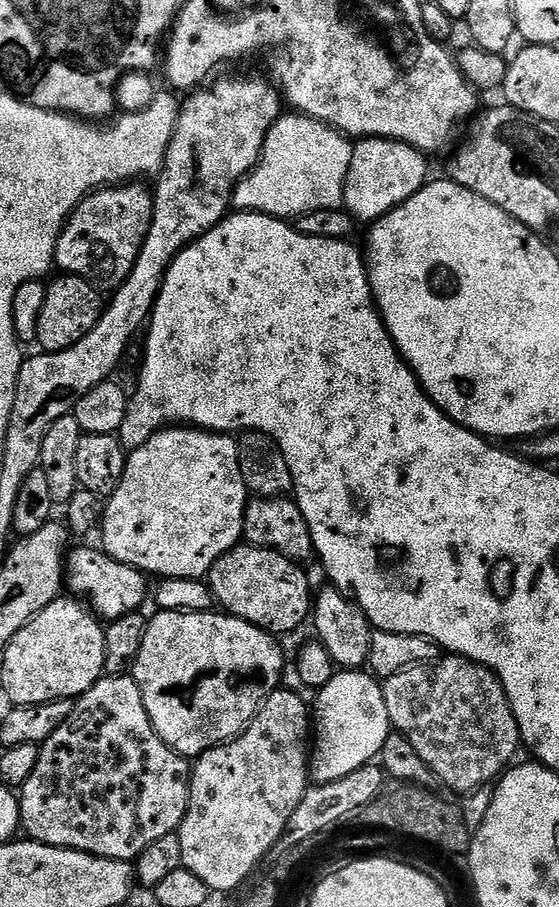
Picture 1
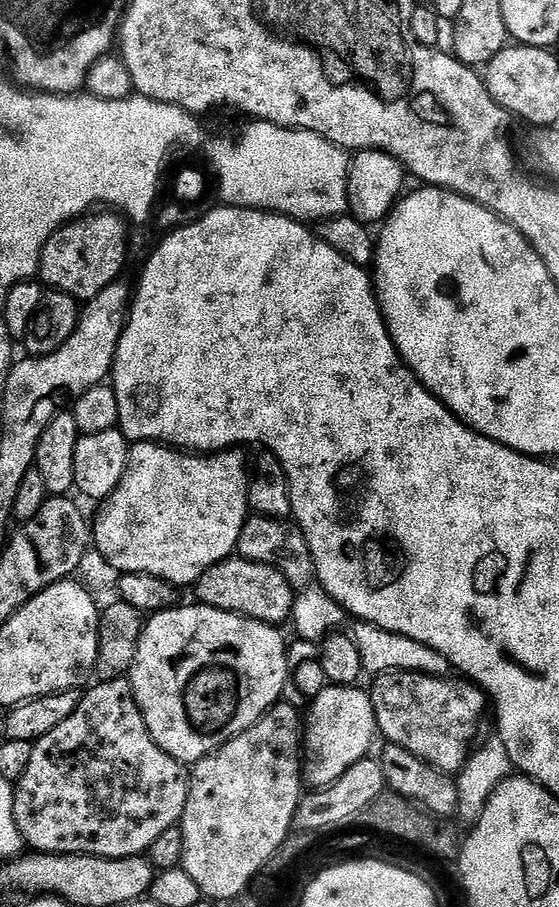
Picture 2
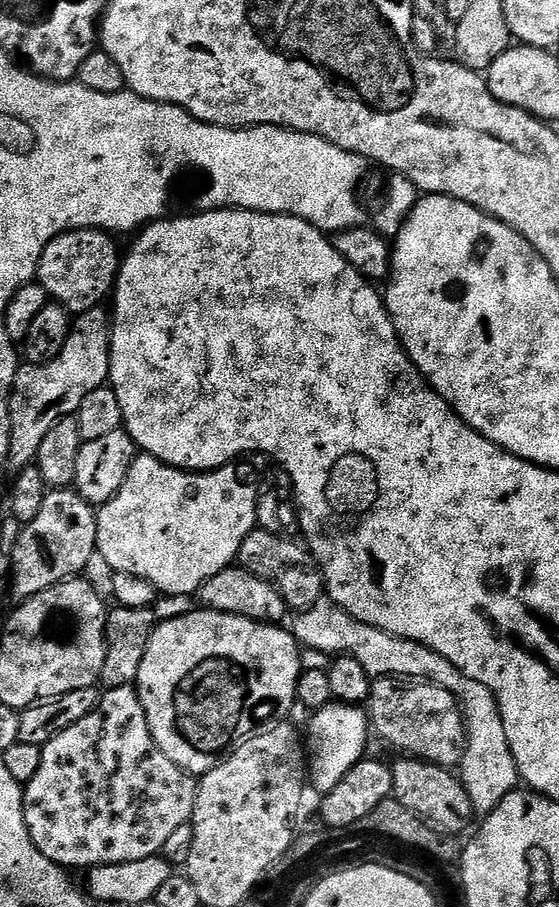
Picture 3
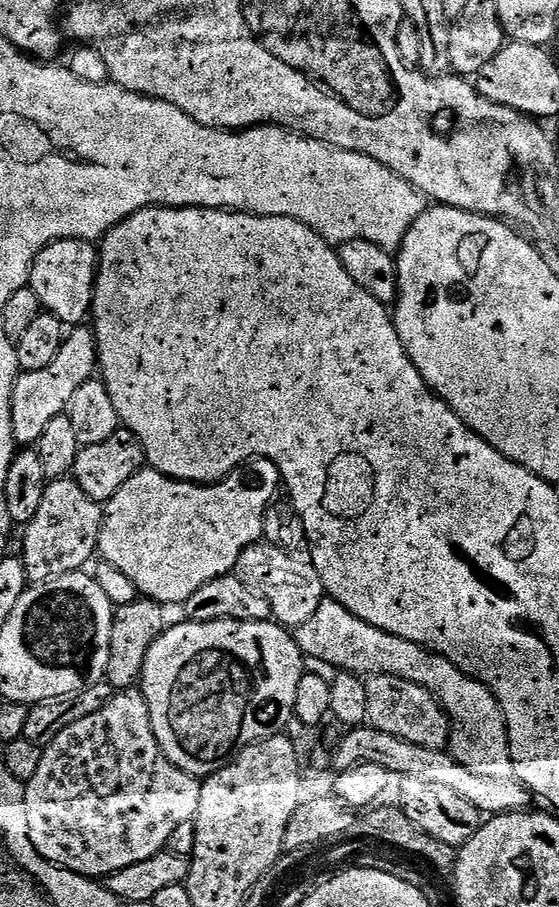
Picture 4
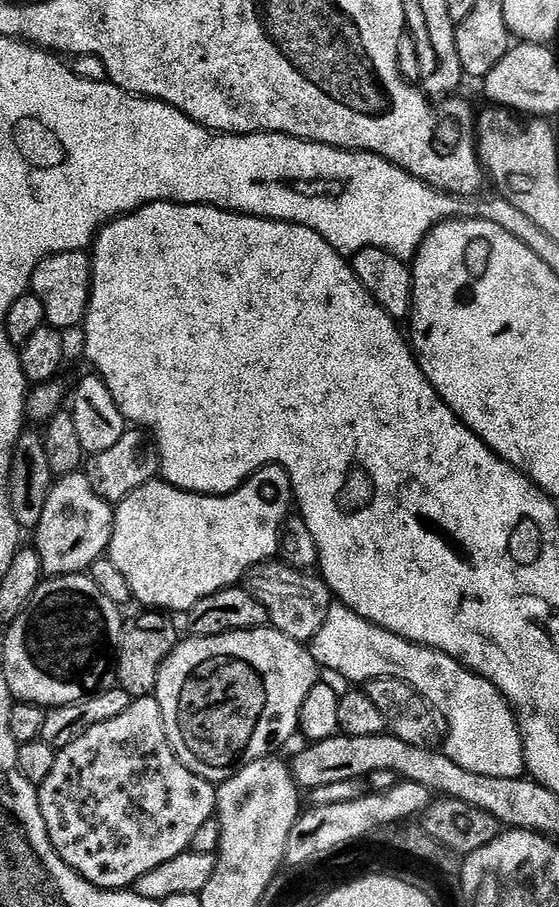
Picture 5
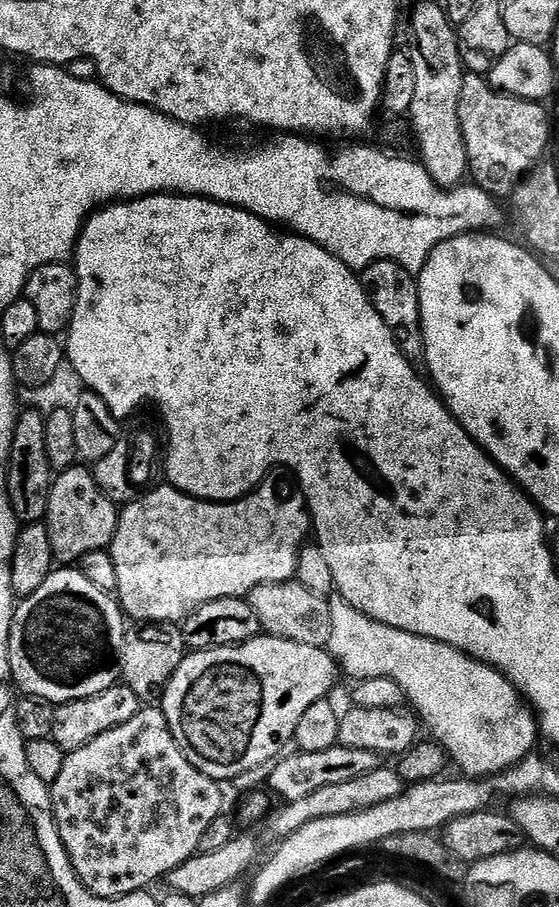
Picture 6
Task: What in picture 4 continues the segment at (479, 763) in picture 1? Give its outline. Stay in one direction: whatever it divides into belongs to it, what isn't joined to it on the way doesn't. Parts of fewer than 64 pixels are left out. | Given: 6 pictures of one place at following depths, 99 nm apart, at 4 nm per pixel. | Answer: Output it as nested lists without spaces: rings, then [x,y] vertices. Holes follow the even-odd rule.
[[[369,675],[364,685],[371,727],[386,734],[394,734],[394,738],[414,742],[414,746],[429,746],[431,736],[440,736],[444,731],[445,735],[449,731],[449,717],[441,708],[440,701],[430,694],[430,690],[397,676]]]

